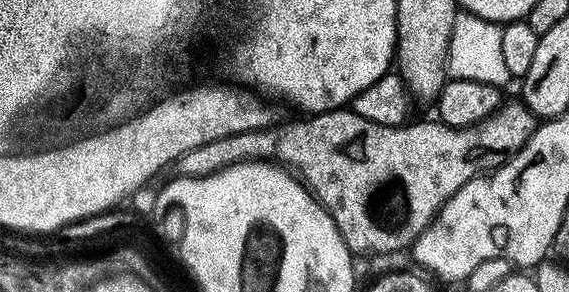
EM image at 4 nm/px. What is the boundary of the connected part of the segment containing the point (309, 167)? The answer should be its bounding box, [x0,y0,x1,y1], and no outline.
[179,102,535,256]

